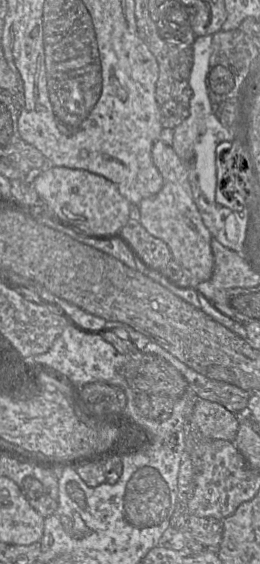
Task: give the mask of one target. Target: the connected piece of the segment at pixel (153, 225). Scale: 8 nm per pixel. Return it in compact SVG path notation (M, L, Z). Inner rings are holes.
M161 139L153 144L151 156L163 177L163 187L157 194L143 199L138 204L135 208L137 219L152 236L167 244L172 259L190 274L190 285L196 287L200 282L209 280L213 274L212 235L194 202L187 165L177 156L173 148Z

